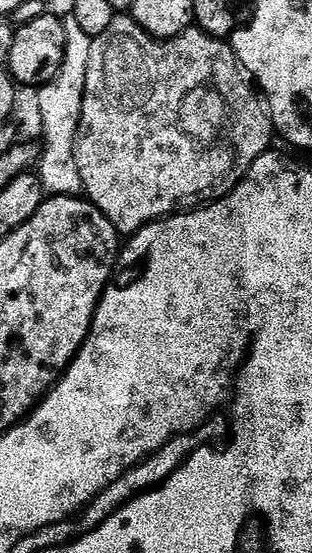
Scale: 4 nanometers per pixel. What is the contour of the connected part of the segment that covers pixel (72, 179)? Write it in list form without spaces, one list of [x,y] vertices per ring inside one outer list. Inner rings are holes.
[[[67,16],[63,18],[63,27],[67,43],[65,44],[65,60],[61,64],[61,72],[49,84],[38,87],[39,114],[43,117],[43,142],[41,157],[37,163],[37,173],[43,193],[56,198],[74,198],[83,194],[81,172],[77,172],[75,163],[75,137],[79,131],[79,117],[83,111],[83,93],[85,92],[85,72],[89,60],[91,39],[81,32],[77,20]]]

